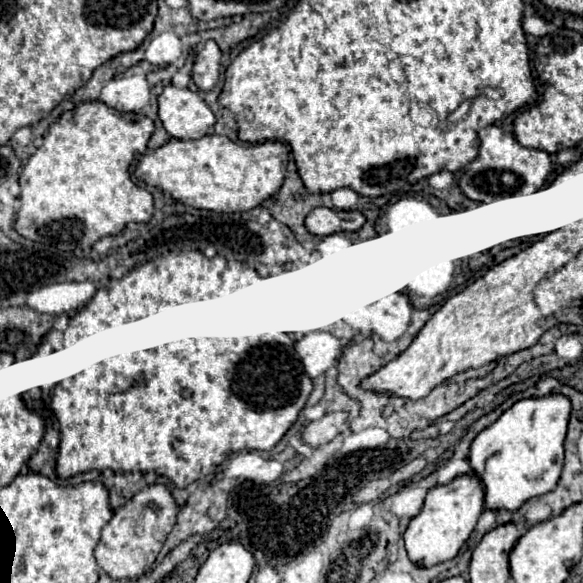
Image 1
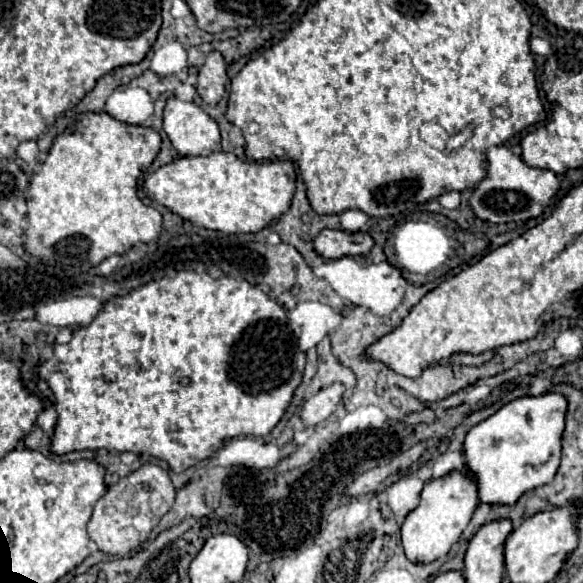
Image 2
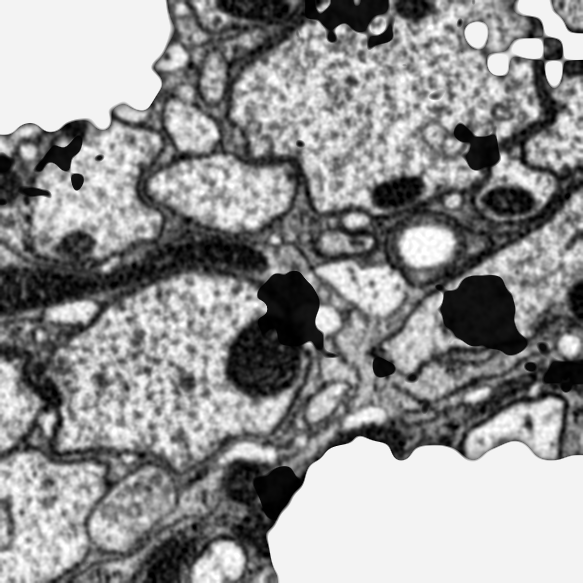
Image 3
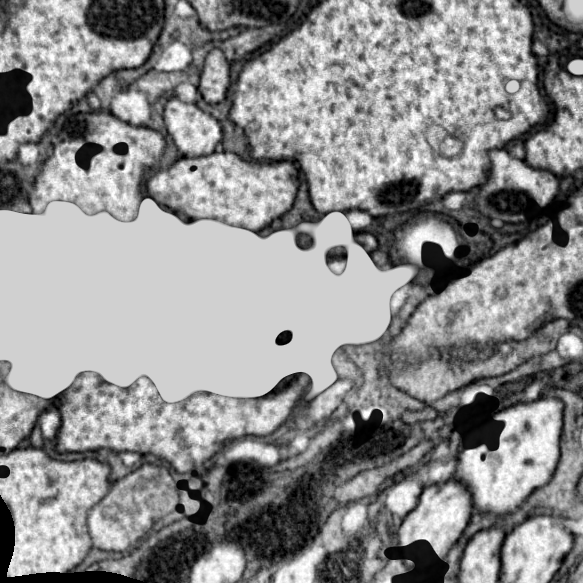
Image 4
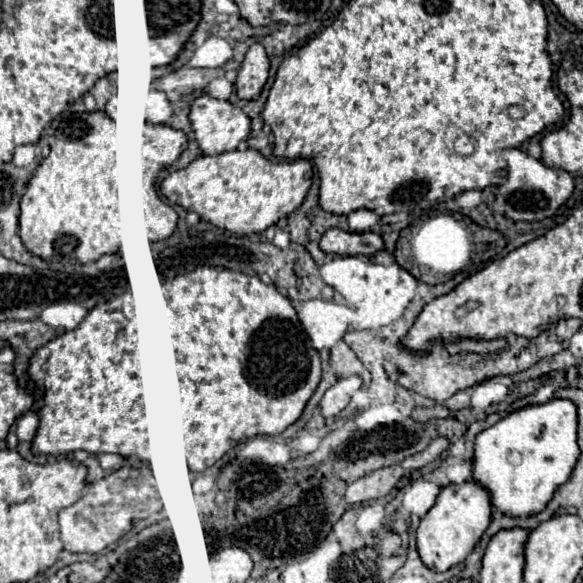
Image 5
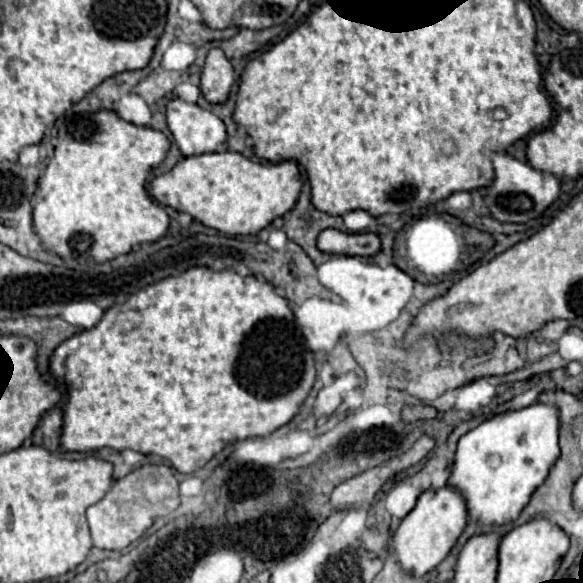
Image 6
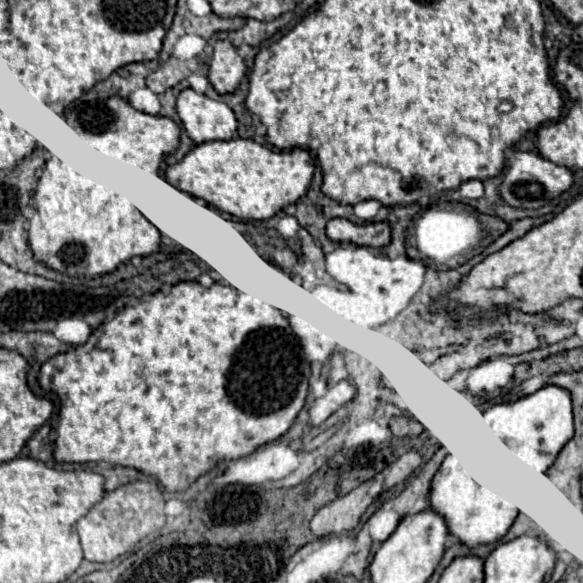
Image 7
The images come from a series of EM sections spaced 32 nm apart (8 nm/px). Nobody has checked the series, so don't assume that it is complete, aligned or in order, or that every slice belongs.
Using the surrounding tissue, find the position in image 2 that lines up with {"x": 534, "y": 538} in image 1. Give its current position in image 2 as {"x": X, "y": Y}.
{"x": 531, "y": 528}

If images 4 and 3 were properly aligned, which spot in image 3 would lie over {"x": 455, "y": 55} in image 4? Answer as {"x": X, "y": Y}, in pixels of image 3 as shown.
{"x": 455, "y": 55}

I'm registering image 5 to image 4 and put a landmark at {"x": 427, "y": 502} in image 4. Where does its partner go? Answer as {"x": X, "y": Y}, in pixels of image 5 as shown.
{"x": 447, "y": 500}

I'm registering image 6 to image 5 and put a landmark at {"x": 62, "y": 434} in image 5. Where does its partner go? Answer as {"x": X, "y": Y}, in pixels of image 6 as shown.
{"x": 86, "y": 431}

